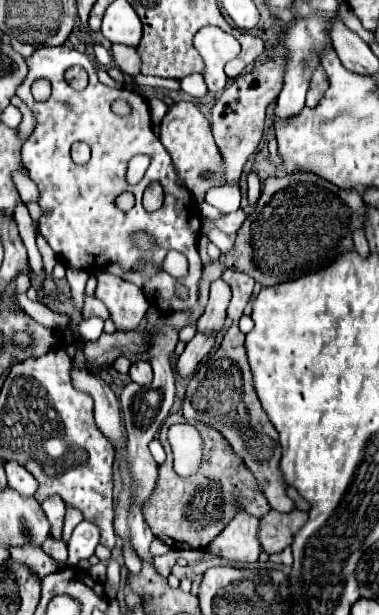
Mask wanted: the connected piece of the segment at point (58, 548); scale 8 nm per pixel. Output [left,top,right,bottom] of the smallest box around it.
[42,537,68,563]

